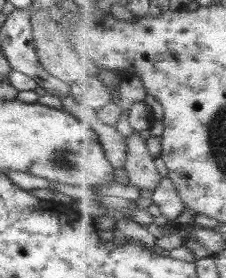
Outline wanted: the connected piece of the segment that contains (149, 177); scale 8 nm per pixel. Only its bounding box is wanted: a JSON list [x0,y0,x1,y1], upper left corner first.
[124,131,163,192]

